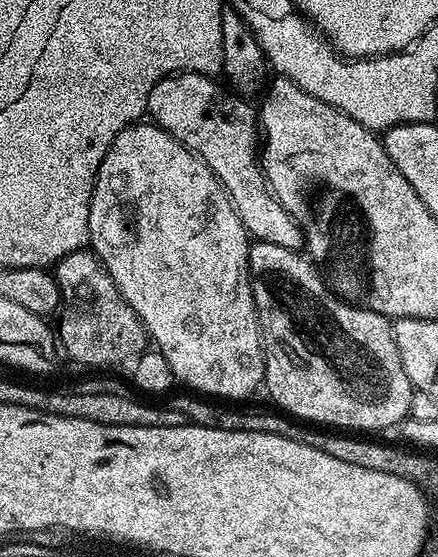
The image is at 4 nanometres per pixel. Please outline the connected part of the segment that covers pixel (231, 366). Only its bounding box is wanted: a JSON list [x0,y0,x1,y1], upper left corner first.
[88,123,264,401]

